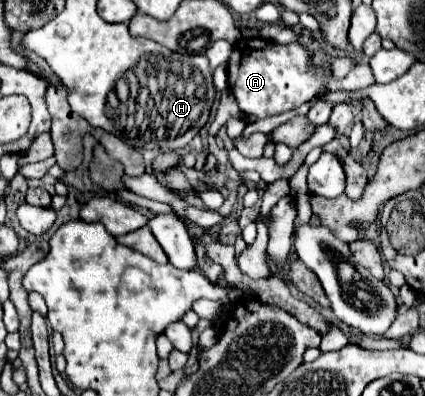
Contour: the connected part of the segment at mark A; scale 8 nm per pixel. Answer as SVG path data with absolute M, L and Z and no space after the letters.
M241 38L233 44L233 54L227 62L229 90L237 100L243 114L253 114L255 118L267 118L295 110L297 106L309 102L315 94L323 90L323 82L329 82L329 90L363 90L375 80L371 78L371 68L363 62L351 68L347 78L333 78L329 70L311 62L313 56L303 44L275 44L263 38Z

